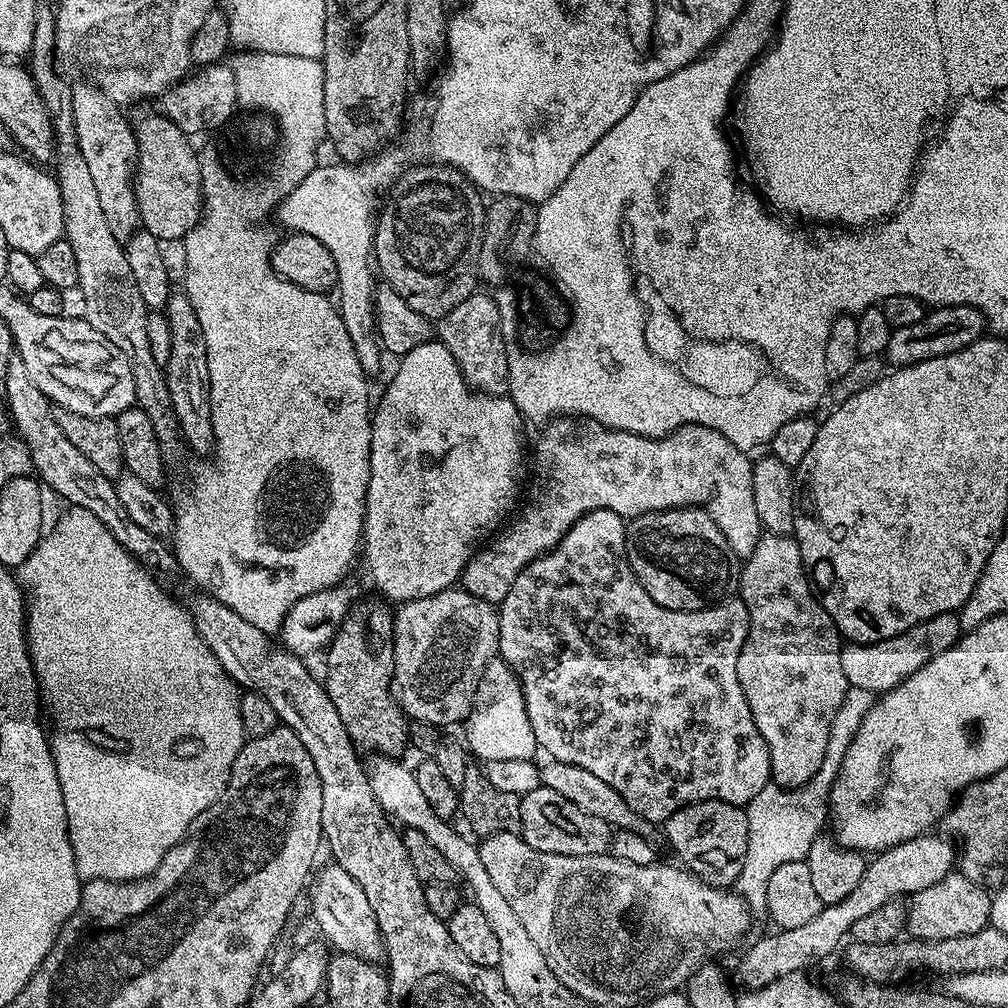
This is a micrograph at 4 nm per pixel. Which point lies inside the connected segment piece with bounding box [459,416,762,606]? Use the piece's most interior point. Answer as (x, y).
(581, 466)

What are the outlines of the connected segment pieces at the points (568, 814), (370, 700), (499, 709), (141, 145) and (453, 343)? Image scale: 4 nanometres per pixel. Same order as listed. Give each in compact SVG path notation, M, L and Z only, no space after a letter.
M540 787L530 790L530 794L520 797L520 827L518 833L526 843L534 846L534 850L542 850L546 854L566 854L568 856L602 856L612 847L612 833L614 829L602 818L594 818L586 814L586 810L578 810L570 798L562 798L555 790Z
M376 600L357 603L339 624L336 636L326 649L328 673L322 676L322 683L353 744L361 749L369 748L372 754L396 758L403 748L409 747L410 721L396 701L392 687L394 612L387 603Z
M502 659L491 660L482 674L472 697L472 709L468 711L466 721L468 736L466 744L473 757L481 756L481 761L518 758L531 760L538 752L534 730L524 705L524 691L520 680Z
M163 114L144 116L135 121L136 133L136 201L139 204L143 231L161 242L183 241L184 235L200 220L204 207L201 157L192 149L193 141Z
M483 290L473 292L466 302L454 306L450 314L435 321L434 332L440 343L454 354L454 362L462 370L464 379L485 396L503 396L508 391L508 350L506 337L500 329L500 311L495 299Z

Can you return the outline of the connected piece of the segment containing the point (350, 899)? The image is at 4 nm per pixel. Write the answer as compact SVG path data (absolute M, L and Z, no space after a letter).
M328 862L324 869L319 869L315 877L316 889L312 892L312 916L320 927L320 932L329 945L341 952L350 952L353 956L361 956L364 960L379 961L385 955L384 942L380 938L378 922L374 918L374 910L366 899L362 886L342 866Z

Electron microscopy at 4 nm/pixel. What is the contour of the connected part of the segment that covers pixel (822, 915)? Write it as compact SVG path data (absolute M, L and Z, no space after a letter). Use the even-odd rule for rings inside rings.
M925 834L910 842L877 852L865 863L862 882L844 898L842 902L821 907L820 912L806 926L794 926L777 931L777 936L766 936L758 941L740 962L740 980L745 989L761 988L786 974L807 973L808 968L820 964L840 943L845 943L851 933L852 924L858 918L886 906L886 902L901 898L911 898L915 892L942 882L957 867L958 848L947 835ZM845 936L845 940L844 940ZM844 940L844 941L843 941Z

